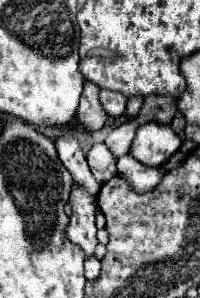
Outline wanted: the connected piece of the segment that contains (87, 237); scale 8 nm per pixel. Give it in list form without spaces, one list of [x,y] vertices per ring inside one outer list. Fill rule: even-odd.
[[[72,187],[72,215],[70,215],[70,225],[68,225],[68,239],[78,245],[86,257],[94,255],[94,249],[98,245],[96,239],[96,223],[94,223],[94,213],[96,213],[96,199],[86,195],[80,187]]]

